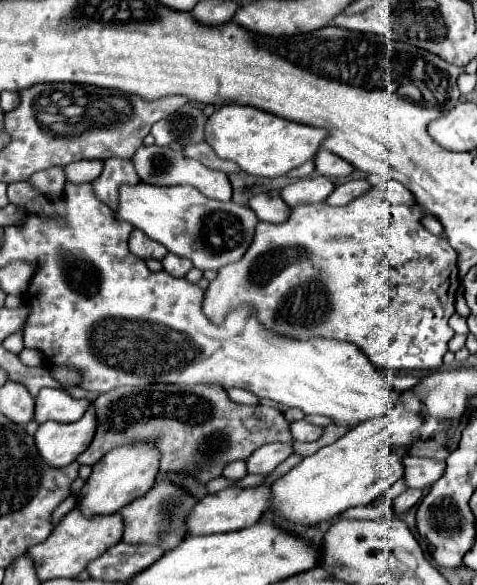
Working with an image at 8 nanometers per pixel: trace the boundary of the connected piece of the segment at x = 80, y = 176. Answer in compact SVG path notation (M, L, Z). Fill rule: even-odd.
M78 160L72 162L70 166L66 166L66 180L74 182L74 184L82 184L82 182L92 182L100 176L102 172L102 160Z

